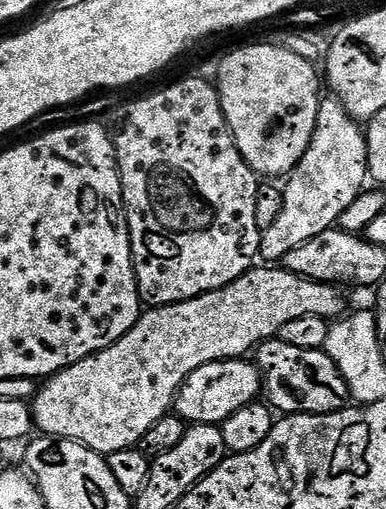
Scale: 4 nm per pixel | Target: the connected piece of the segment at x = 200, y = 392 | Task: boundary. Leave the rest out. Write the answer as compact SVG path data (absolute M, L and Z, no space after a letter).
M226 358L223 362L210 362L197 368L197 372L185 380L179 395L175 397L174 413L188 424L219 426L229 416L233 416L233 412L256 401L264 384L258 365L254 361L247 361L251 360Z

